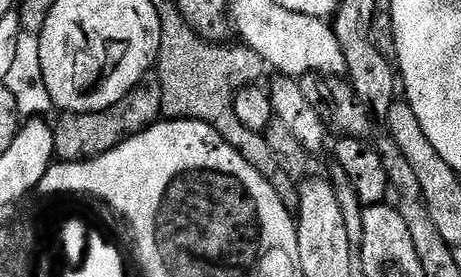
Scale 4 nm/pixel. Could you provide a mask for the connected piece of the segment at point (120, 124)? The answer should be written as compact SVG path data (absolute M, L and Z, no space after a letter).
M149 74L136 83L133 88L128 91L128 93L118 102L114 102L114 106L110 106L106 110L102 110L101 112L66 112L63 113L59 118L60 121L55 121L54 131L56 133L56 156L59 157L61 161L65 160L83 160L85 158L91 158L94 156L101 156L104 152L108 152L114 146L118 146L122 142L126 142L132 136L137 136L139 132L144 132L148 128L151 128L153 124L157 123L161 119L160 111L162 110L162 86L160 85L160 80L154 75Z

